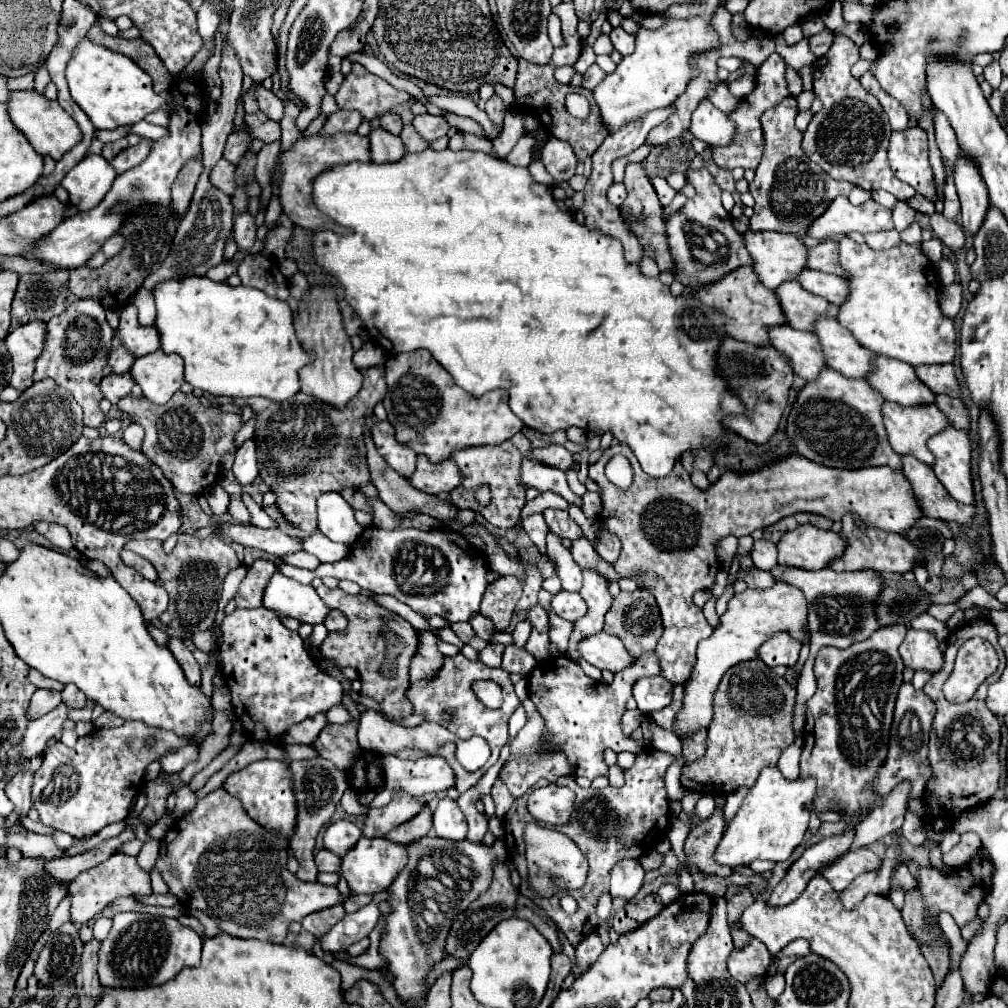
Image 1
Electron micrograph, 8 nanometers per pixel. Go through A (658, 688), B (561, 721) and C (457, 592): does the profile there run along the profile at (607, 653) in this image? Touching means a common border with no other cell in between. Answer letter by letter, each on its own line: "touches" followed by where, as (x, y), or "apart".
A: apart
B: touches (626, 667)
C: apart

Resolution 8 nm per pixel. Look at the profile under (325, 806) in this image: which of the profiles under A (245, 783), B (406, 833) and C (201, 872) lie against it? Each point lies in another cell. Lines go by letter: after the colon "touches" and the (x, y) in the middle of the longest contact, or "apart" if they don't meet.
A: touches (296, 801)
B: apart
C: touches (303, 880)

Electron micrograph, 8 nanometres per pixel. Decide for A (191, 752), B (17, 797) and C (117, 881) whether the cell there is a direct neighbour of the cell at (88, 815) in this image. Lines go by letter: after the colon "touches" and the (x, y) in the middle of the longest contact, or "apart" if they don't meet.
A: touches (172, 748)
B: touches (31, 788)
C: apart

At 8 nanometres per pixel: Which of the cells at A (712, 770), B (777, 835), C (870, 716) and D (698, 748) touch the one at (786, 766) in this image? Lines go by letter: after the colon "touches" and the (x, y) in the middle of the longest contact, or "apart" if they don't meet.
A: touches (784, 749)
B: touches (784, 775)
C: touches (800, 755)
D: apart

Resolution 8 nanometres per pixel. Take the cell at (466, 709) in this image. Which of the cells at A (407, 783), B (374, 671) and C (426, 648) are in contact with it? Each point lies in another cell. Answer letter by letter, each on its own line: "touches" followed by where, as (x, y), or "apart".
A: touches (431, 755)
B: touches (408, 698)
C: touches (430, 675)

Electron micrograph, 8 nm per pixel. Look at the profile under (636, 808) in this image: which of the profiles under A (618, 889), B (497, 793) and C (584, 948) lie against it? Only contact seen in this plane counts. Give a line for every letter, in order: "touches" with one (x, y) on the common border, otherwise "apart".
A: touches (614, 865)
B: touches (509, 808)
C: touches (586, 936)

